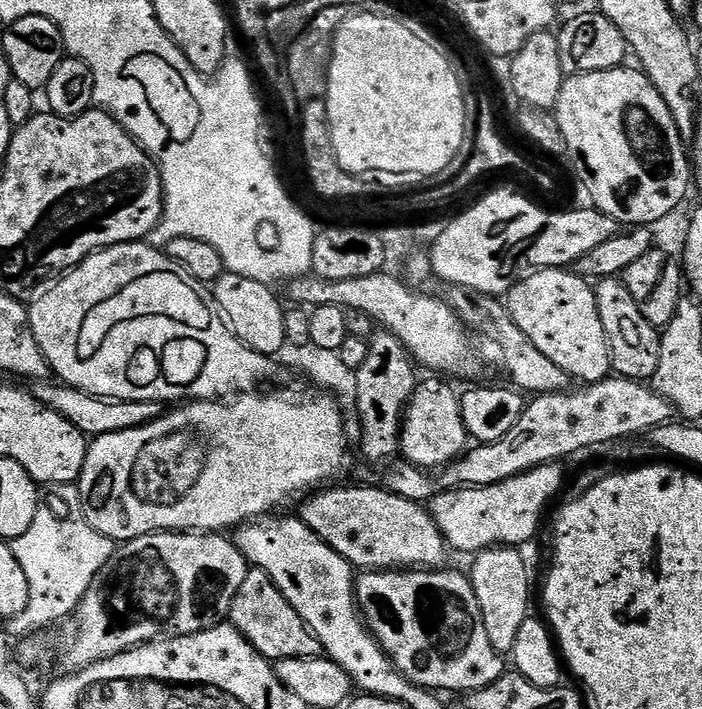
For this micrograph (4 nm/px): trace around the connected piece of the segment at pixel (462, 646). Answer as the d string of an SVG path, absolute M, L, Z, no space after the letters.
M445 566L435 570L368 570L356 580L356 603L364 623L372 631L382 650L394 662L394 666L412 684L419 688L444 692L477 692L504 675L505 657L490 646L486 638L486 626L482 622L482 610L472 589L471 579L460 572L451 572Z

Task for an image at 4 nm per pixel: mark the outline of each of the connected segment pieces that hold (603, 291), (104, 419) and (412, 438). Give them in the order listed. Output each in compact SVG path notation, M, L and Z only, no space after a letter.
M609 278L606 280L597 280L594 284L596 301L598 302L598 314L602 318L602 330L606 330L606 338L610 346L612 355L612 372L617 377L625 380L634 380L637 382L651 381L655 370L658 367L659 346L661 333L642 314L640 303L626 290L623 279Z
M36 382L30 391L38 402L42 402L50 410L62 414L78 430L89 438L114 434L122 430L134 430L143 424L149 424L163 416L166 408L159 400L107 400L105 396L89 396L87 392L70 388L63 382Z
M444 378L421 379L417 383L408 409L404 412L404 427L400 434L403 459L425 470L439 470L464 455L470 444L466 426L462 422L460 396Z

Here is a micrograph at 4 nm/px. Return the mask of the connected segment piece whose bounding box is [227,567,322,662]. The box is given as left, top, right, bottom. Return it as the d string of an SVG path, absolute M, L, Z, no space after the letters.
M249 567L238 594L230 606L227 619L244 635L246 642L258 650L268 661L285 660L286 658L314 658L321 655L322 649L318 638L308 628L308 623L286 602L286 598L274 586L270 574L260 568Z

